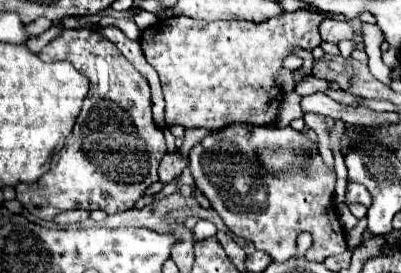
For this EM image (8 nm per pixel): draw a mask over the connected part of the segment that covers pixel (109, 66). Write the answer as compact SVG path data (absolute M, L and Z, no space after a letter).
M62 30L50 44L38 52L40 60L54 62L66 60L74 64L80 74L90 82L90 90L84 98L82 112L74 124L74 132L68 136L64 148L56 154L50 170L36 184L18 184L16 200L28 210L28 214L40 220L52 220L54 214L66 210L104 210L106 214L118 214L130 210L146 192L146 188L158 182L158 164L166 154L166 140L162 130L152 120L150 110L150 86L148 80L122 56L122 52L94 30Z

